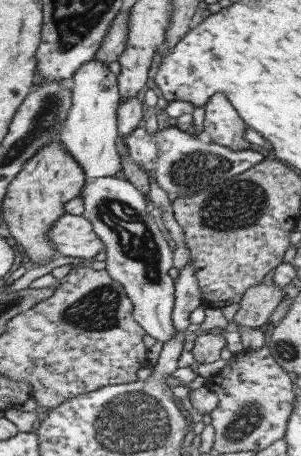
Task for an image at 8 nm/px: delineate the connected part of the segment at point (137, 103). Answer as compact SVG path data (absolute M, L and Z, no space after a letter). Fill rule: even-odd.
M137 95L121 98L116 108L116 153L121 158L127 157L124 138L137 126L142 119L142 108L145 101Z

